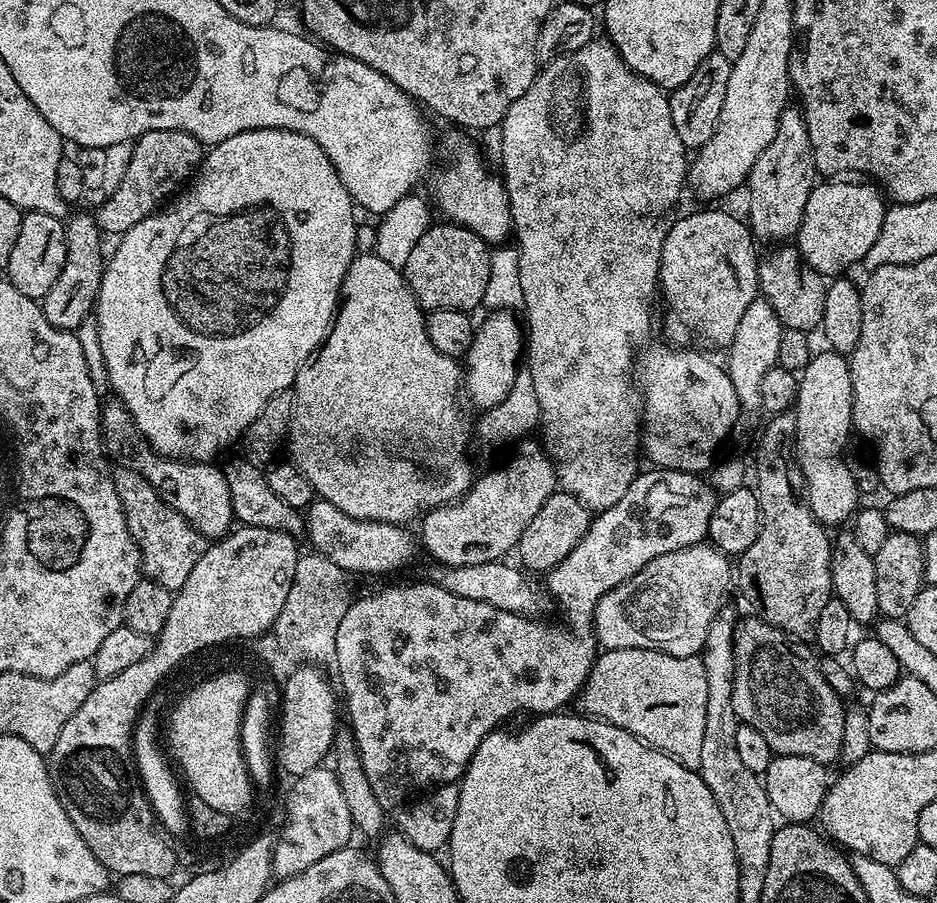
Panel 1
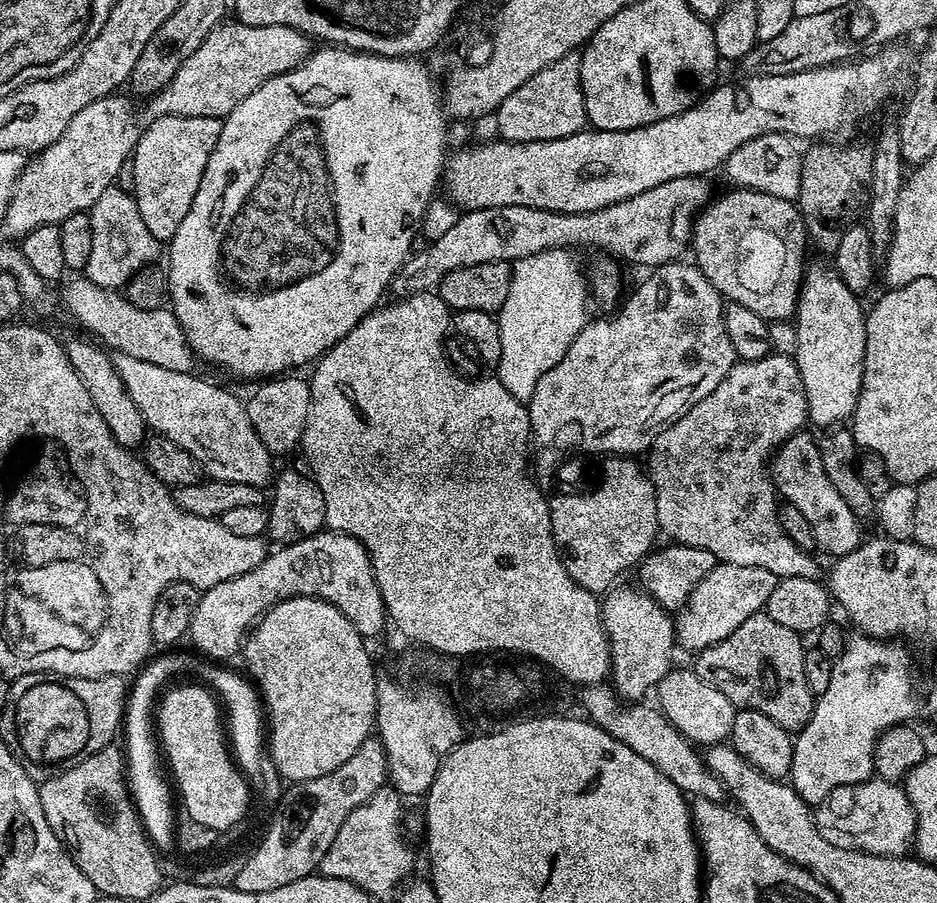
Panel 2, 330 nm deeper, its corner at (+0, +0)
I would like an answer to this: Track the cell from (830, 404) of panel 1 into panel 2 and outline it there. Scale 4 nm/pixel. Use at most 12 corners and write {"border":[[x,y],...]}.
{"border":[[807,265],[794,323],[808,420],[852,415],[865,309],[835,267]]}

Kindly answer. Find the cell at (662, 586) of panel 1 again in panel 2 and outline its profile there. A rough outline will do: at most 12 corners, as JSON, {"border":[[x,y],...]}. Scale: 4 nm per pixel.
{"border":[[717,563],[675,617],[699,654],[765,611],[777,579]]}

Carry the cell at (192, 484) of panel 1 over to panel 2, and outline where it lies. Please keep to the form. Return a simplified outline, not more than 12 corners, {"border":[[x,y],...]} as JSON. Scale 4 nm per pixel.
{"border":[[88,338],[67,341],[70,366],[102,422],[129,450],[144,418],[112,365]]}

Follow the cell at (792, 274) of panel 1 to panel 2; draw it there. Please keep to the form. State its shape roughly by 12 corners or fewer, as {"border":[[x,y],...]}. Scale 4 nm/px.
{"border":[[739,186],[696,217],[694,263],[769,322],[800,301],[799,207]]}

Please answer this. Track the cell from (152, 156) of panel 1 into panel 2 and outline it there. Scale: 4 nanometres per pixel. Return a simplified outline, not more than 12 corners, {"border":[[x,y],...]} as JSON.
{"border":[[160,116],[130,157],[146,230],[186,218],[218,118]]}

